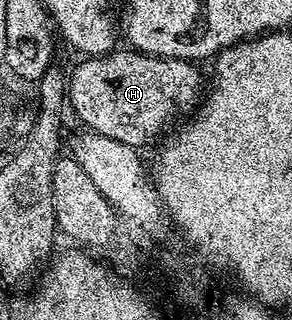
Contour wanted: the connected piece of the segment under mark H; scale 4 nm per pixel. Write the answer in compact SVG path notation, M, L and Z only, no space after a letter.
M116 49L106 55L83 57L78 61L80 63L75 68L70 68L68 77L70 100L77 109L77 117L84 122L86 130L113 137L113 141L121 141L136 149L143 149L155 138L158 140L164 134L163 126L174 115L190 116L198 108L205 91L205 75L195 68L198 66L194 62L186 59L159 59L134 49Z

